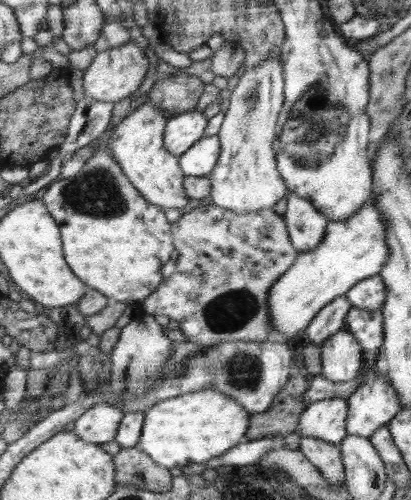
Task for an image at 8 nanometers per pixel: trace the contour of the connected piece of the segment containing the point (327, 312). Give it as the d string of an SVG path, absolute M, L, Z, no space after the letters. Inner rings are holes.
M344 295L336 297L331 304L324 305L306 329L311 344L321 346L324 341L335 336L347 323L348 313L352 308L352 303Z

